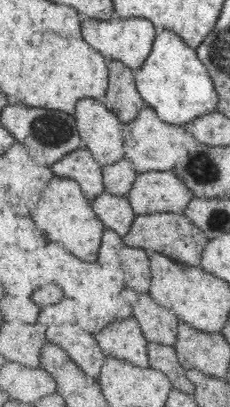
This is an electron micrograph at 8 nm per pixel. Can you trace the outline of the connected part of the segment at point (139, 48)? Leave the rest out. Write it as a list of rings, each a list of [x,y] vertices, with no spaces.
[[[114,17],[106,20],[82,18],[80,29],[84,41],[105,56],[106,60],[122,61],[133,72],[138,71],[146,63],[157,33],[152,22],[142,17]]]

